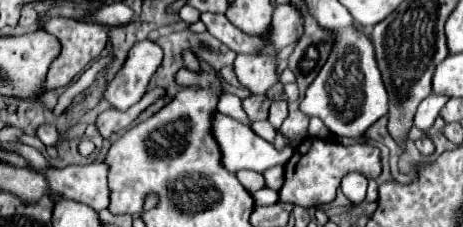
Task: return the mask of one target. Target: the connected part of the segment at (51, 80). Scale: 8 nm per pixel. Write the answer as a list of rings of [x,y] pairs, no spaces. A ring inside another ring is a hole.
[[[51,17],[41,25],[41,29],[55,35],[61,43],[61,53],[59,53],[57,59],[53,59],[53,63],[49,65],[49,71],[45,75],[45,81],[43,81],[43,87],[41,87],[43,91],[53,91],[53,89],[69,85],[75,75],[79,75],[91,61],[95,61],[103,53],[107,39],[109,39],[107,29],[103,25],[77,21],[77,19],[71,19],[71,17]]]

